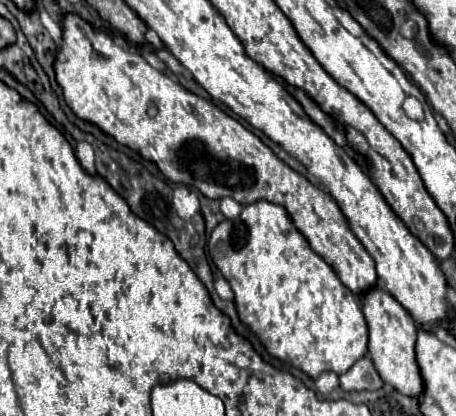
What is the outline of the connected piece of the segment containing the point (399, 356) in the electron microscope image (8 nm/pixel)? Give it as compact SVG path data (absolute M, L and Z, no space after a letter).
M376 285L372 291L364 293L360 297L362 311L368 323L368 353L374 361L374 367L378 369L378 375L384 383L392 385L396 391L400 391L406 397L420 397L424 393L424 379L416 361L416 323L412 317L402 309L402 305L390 297L380 285Z

